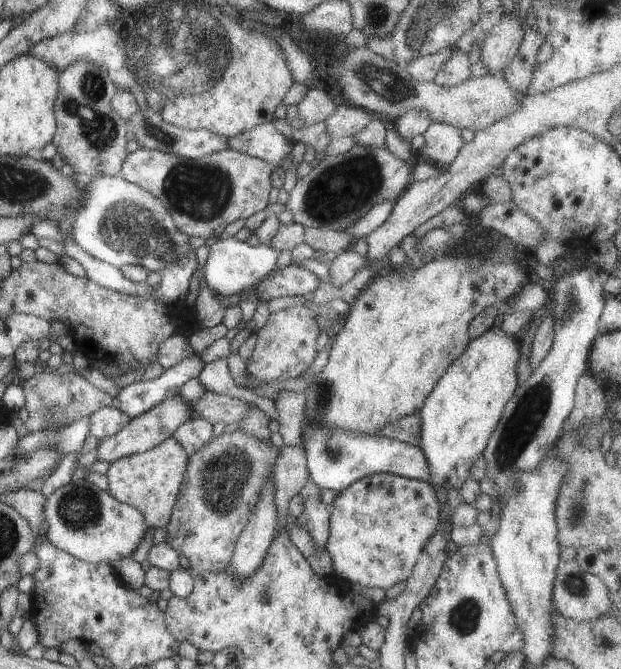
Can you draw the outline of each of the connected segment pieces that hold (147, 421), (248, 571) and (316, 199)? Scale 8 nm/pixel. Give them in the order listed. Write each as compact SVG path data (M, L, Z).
M168 394L167 398L157 403L151 410L142 415L132 418L116 435L108 439L102 439L97 446L98 461L105 460L108 463L115 462L124 456L131 456L135 453L144 453L161 444L169 437L173 437L174 432L191 420L192 412L190 402L186 401L182 394Z
M272 474L267 479L257 506L253 509L251 522L238 538L229 563L229 570L236 581L254 575L264 561L268 548L272 545L273 534L276 533L277 514Z
M355 146L346 154L339 156L327 156L321 161L316 161L315 168L310 174L298 180L294 190L290 194L288 203L284 206L292 215L293 222L304 228L322 227L336 231L345 231L350 226L358 223L374 206L383 201L394 201L403 195L403 192L412 183L412 171L414 165L408 165L399 160L386 147L374 149L371 147Z

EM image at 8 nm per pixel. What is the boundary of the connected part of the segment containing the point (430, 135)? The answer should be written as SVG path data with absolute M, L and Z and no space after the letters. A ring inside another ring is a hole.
M432 123L423 133L424 146L417 154L431 165L446 169L465 146L461 130L445 123Z

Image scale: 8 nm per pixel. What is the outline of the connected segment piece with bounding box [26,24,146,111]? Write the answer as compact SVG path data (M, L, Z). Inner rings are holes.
M110 24L100 26L92 33L74 33L72 31L64 32L56 37L46 38L37 44L34 44L27 52L30 57L38 58L48 65L55 67L58 72L64 71L70 64L76 60L85 59L88 61L98 61L99 64L108 68L111 80L120 89L128 90L136 103L139 105L139 110L144 111L146 108L146 94L142 94L140 86L132 80L132 74L129 63L126 57L126 41L122 36L115 34L115 31L110 28Z

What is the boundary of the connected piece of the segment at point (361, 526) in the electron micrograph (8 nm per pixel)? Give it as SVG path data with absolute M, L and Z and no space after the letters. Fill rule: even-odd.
M373 473L342 490L330 507L329 538L325 547L333 563L334 573L362 587L390 589L407 581L430 538L441 522L442 509L434 488L426 481L418 481L392 475Z

